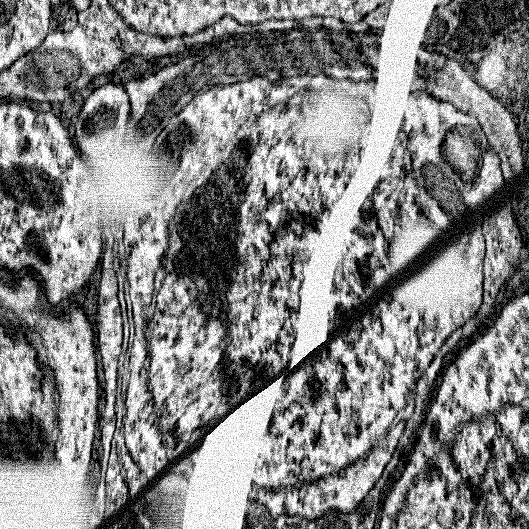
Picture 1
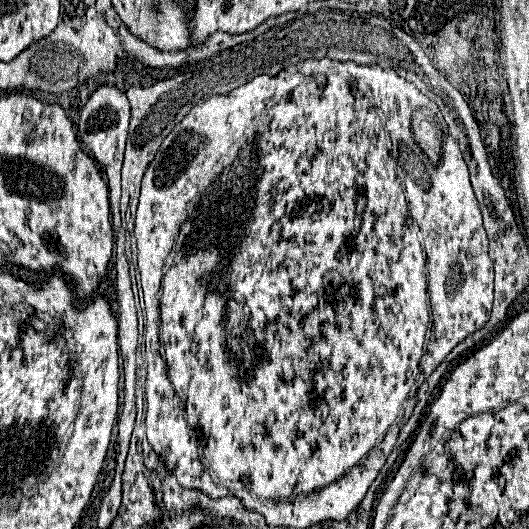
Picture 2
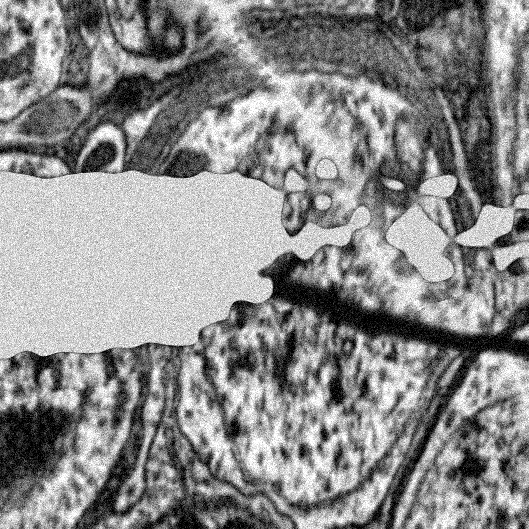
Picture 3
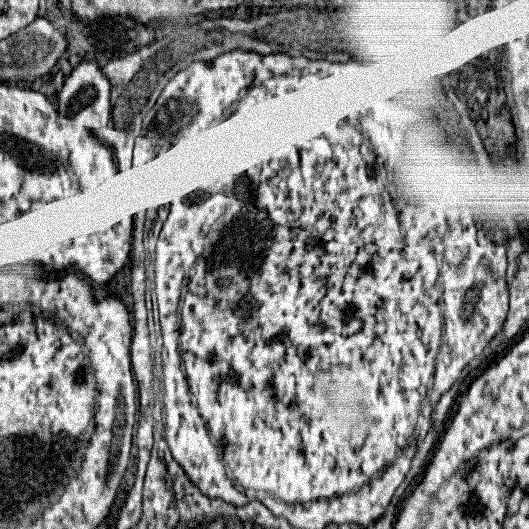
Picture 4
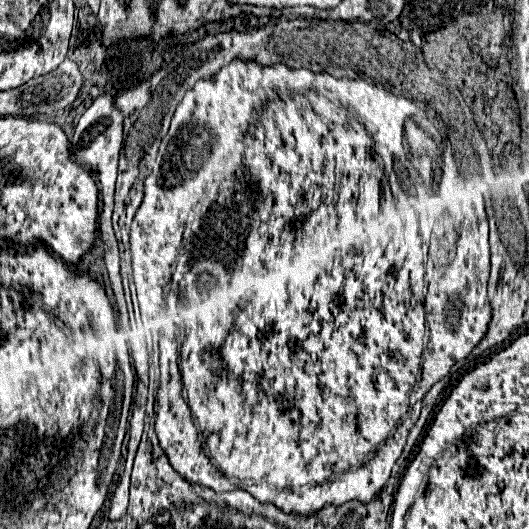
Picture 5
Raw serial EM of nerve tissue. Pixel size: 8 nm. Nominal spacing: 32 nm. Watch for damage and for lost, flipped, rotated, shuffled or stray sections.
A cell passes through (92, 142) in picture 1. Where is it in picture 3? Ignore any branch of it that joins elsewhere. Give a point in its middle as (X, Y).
(101, 162)

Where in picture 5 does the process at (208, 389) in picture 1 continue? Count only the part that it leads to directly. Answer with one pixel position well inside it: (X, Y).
(288, 352)

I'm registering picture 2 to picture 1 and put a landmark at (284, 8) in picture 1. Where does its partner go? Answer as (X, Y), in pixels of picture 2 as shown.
(285, 1)

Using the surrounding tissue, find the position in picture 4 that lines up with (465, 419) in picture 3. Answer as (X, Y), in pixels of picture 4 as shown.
(464, 459)

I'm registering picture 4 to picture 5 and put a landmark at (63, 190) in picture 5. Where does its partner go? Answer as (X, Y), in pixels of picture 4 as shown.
(83, 174)

